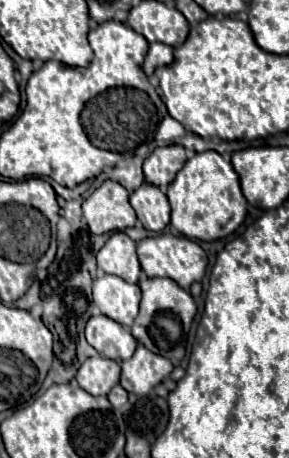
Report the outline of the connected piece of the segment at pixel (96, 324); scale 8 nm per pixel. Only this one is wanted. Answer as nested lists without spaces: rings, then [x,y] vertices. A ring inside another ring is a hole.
[[[104,314],[92,316],[86,324],[86,340],[102,356],[112,360],[128,360],[136,350],[136,340],[128,328],[106,318]]]

